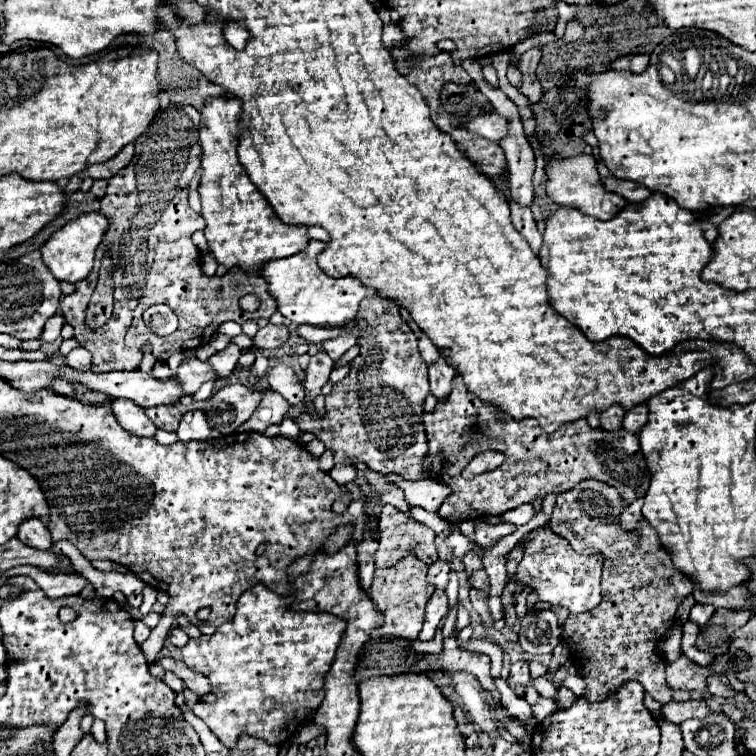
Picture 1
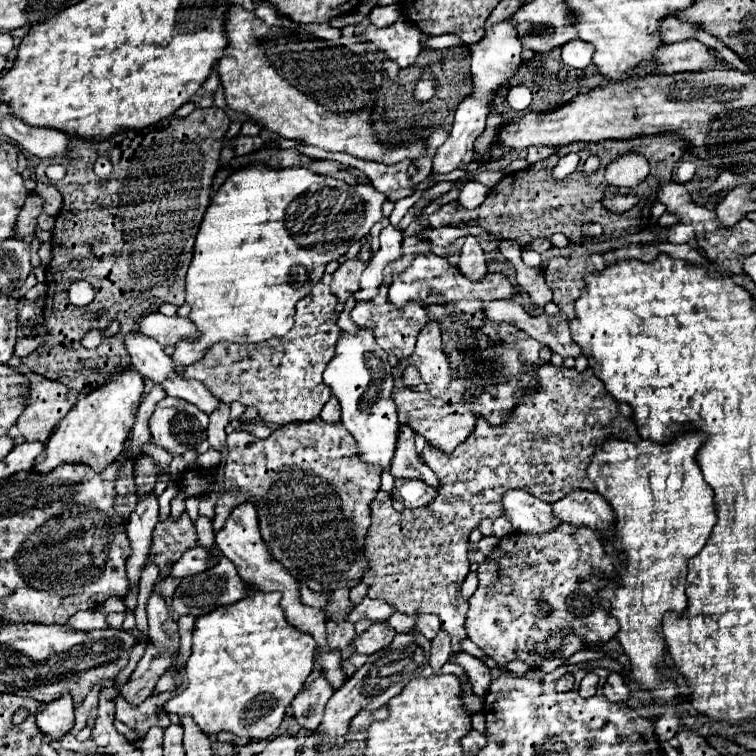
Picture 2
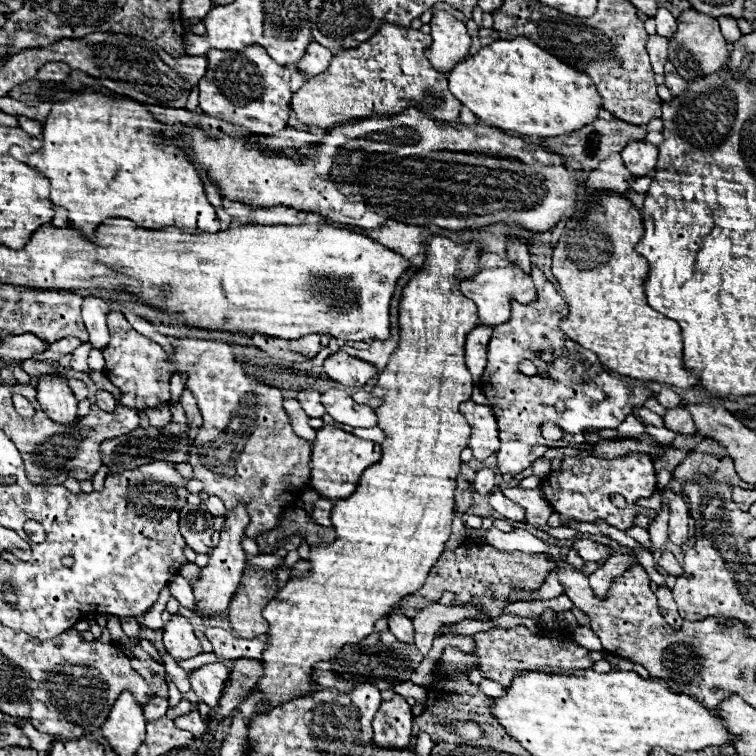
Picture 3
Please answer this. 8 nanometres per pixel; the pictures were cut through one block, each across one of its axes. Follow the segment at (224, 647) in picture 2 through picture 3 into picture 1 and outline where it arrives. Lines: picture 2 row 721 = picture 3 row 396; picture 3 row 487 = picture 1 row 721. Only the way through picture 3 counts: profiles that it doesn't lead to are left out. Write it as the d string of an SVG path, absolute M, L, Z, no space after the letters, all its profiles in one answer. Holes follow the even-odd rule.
M264 584L248 588L240 596L238 612L230 622L218 626L212 636L204 636L204 642L202 638L196 638L180 648L186 666L202 672L210 680L210 692L216 696L212 704L192 706L192 712L208 724L208 728L228 750L238 744L238 738L242 734L262 738L272 746L284 744L290 736L294 736L294 728L298 724L304 724L324 700L322 678L334 662L334 654L344 630L344 620L334 618L332 614L288 610L286 600L278 594L272 594L268 588L264 588Z

